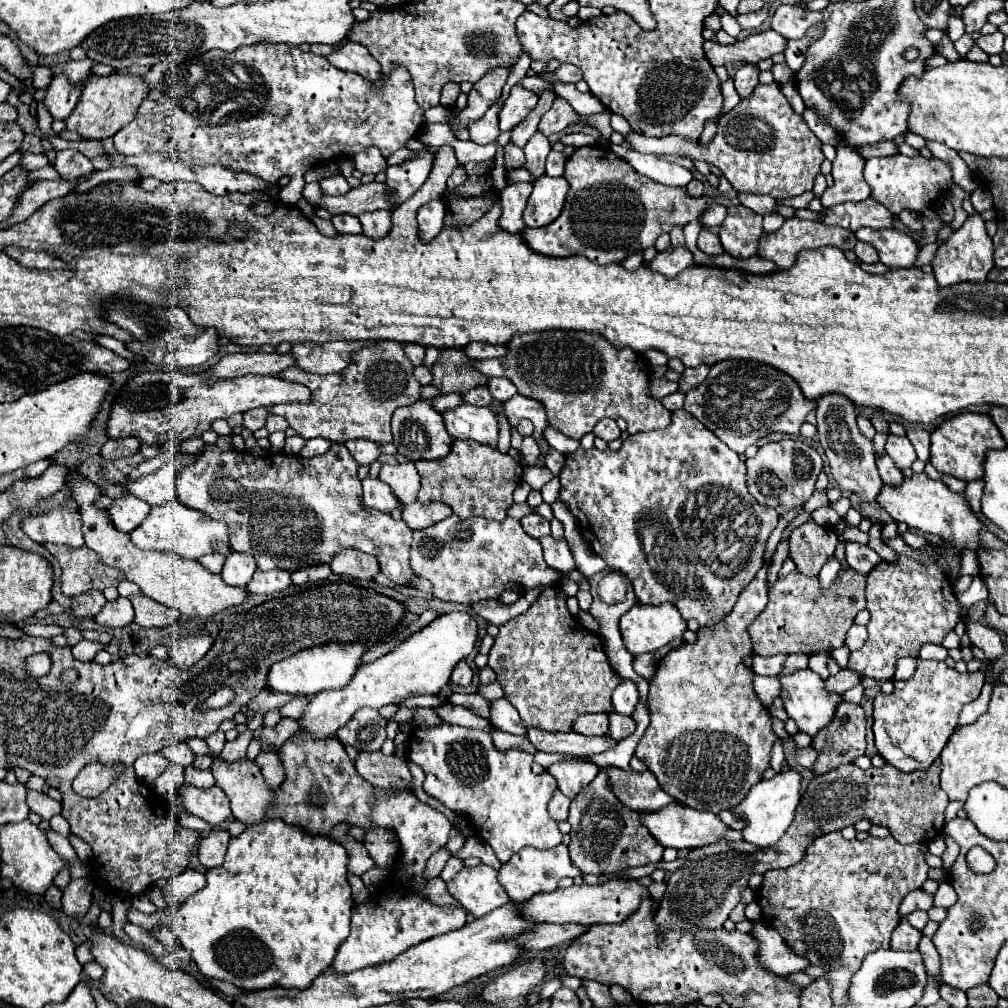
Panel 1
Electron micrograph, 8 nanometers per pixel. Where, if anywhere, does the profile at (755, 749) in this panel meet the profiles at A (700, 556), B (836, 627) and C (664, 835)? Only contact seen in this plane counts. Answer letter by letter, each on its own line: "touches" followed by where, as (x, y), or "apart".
A: touches (736, 600)
B: touches (753, 619)
C: touches (696, 809)

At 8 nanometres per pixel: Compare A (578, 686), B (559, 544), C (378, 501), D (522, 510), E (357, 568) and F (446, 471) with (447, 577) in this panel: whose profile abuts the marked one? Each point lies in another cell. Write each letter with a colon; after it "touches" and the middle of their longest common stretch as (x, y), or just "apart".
A: touches (551, 585)
B: touches (545, 561)
C: apart
D: touches (514, 517)
E: apart
F: touches (480, 516)

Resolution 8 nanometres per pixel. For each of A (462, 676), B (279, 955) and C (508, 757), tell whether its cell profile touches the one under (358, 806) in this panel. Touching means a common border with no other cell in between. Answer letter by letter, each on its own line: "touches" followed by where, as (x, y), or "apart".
A: apart
B: touches (296, 825)
C: apart

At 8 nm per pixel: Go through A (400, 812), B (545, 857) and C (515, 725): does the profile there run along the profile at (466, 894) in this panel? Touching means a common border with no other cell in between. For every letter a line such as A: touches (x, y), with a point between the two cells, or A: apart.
A: touches (466, 911)
B: touches (502, 886)
C: apart

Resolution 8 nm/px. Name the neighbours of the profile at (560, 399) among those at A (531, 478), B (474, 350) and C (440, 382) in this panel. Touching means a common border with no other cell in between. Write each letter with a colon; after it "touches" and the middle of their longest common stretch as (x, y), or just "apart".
A: apart
B: touches (493, 357)
C: touches (479, 370)

